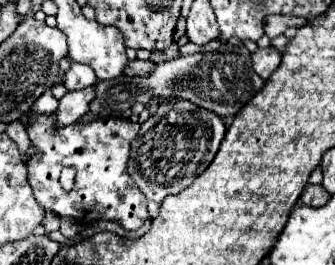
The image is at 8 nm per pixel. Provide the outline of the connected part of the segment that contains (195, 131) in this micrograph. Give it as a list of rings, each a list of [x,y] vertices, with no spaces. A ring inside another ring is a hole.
[[[186,100],[160,102],[130,144],[128,174],[148,200],[162,204],[166,196],[182,192],[210,166],[220,148],[224,132],[226,126],[222,118],[210,110]]]

